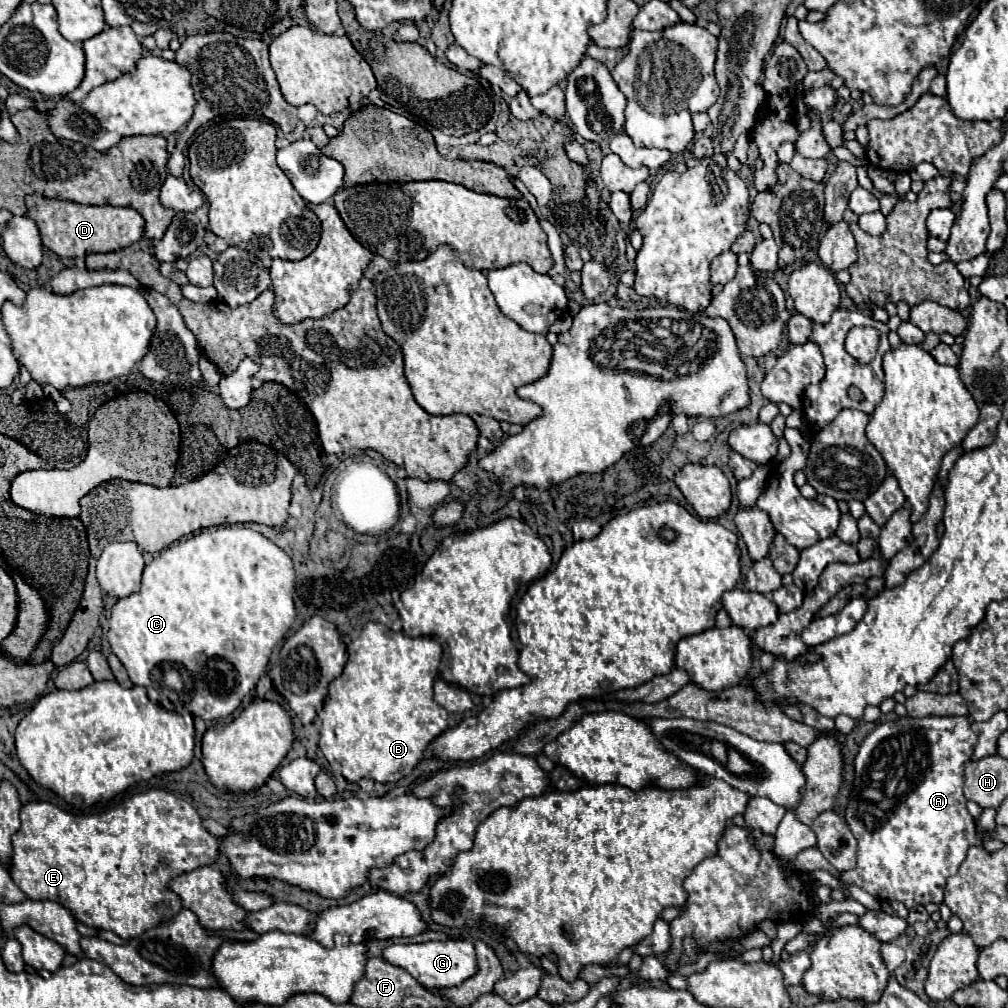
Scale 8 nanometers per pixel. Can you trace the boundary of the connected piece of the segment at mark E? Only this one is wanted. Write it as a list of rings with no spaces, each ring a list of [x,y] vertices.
[[[147,790],[147,792],[141,792],[141,794],[135,794],[133,798],[125,800],[123,804],[119,804],[119,808],[111,808],[107,812],[101,812],[99,814],[75,814],[69,813],[65,810],[61,810],[59,806],[55,804],[49,804],[49,802],[27,802],[20,810],[20,828],[17,834],[13,834],[11,842],[13,842],[13,854],[11,854],[11,860],[9,864],[5,866],[7,872],[11,874],[13,882],[31,898],[31,900],[55,900],[59,902],[61,906],[65,906],[67,910],[71,910],[73,918],[85,926],[91,926],[91,928],[103,928],[103,930],[111,930],[115,932],[119,938],[135,938],[135,936],[141,936],[145,930],[157,926],[159,922],[163,920],[171,920],[179,910],[181,910],[181,900],[177,898],[177,894],[173,894],[171,890],[167,890],[167,882],[183,872],[191,872],[199,866],[207,866],[211,864],[217,854],[219,854],[219,840],[215,836],[211,836],[203,826],[201,826],[201,816],[195,812],[195,808],[185,802],[183,798],[177,798],[175,794],[171,792],[165,792],[165,790]]]

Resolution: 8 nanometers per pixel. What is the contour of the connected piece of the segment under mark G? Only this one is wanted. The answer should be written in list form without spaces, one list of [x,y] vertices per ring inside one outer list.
[[[447,940],[447,942],[421,942],[421,944],[391,944],[383,950],[383,960],[409,972],[425,988],[445,988],[459,986],[463,980],[477,972],[475,948],[465,940]]]

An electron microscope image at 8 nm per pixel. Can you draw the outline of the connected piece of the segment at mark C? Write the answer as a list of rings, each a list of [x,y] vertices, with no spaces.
[[[245,526],[205,528],[191,538],[173,542],[145,566],[141,590],[119,598],[111,608],[107,640],[131,682],[147,688],[153,702],[175,710],[181,700],[193,716],[203,720],[227,718],[265,674],[273,648],[283,640],[297,616],[293,580],[291,558],[263,534]]]

